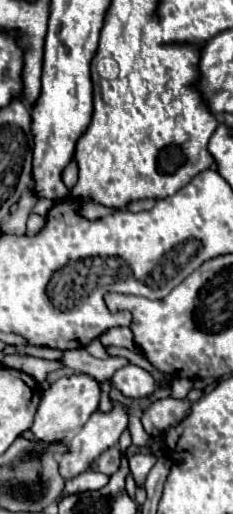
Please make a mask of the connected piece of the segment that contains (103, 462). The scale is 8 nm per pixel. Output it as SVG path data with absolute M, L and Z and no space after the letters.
M117 447L107 449L97 459L97 471L105 473L105 475L113 475L115 471L119 471L119 467L121 467L121 451Z

